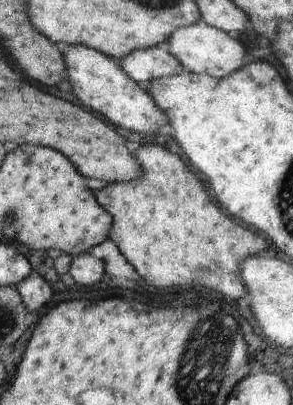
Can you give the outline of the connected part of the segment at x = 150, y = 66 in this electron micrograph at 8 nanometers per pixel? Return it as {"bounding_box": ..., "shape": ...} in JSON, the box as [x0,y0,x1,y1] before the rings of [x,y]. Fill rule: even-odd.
{"bounding_box":[119,46,186,83],"shape":[[[161,46],[132,51],[130,55],[121,58],[119,63],[126,75],[138,83],[140,81],[150,83],[154,79],[180,75],[186,71],[182,63]]]}

